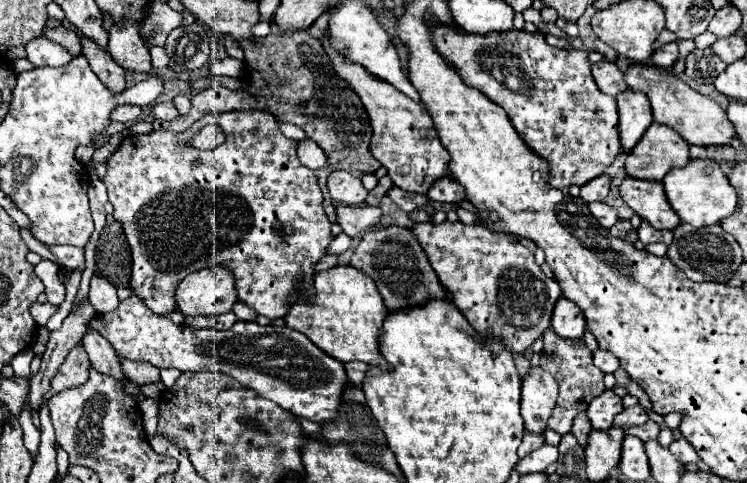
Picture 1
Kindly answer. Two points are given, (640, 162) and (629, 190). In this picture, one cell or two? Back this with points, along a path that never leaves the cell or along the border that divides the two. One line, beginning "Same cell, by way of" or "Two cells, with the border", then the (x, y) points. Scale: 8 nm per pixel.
Two cells, with the border (627, 176), (635, 177), (636, 179), (647, 179), (648, 181), (662, 182)

